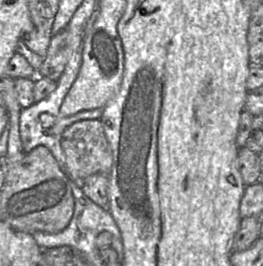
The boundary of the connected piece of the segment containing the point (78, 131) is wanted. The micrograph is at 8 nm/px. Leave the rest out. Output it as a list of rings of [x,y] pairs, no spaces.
[[[99,119],[82,120],[68,126],[62,132],[60,144],[65,155],[66,171],[70,179],[80,188],[85,179],[92,174],[109,174],[113,156]]]

